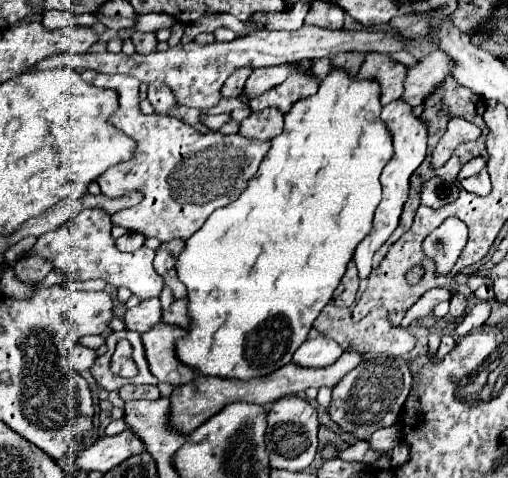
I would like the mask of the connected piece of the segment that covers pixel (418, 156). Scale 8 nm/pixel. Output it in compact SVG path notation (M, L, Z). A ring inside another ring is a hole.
M398 98L396 102L390 102L388 106L384 106L382 110L382 120L386 122L388 130L392 132L392 142L394 142L394 156L392 160L384 166L384 172L380 176L382 182L382 202L376 208L376 216L374 216L374 228L372 232L356 246L354 252L354 262L358 266L358 274L360 278L368 278L370 270L372 270L372 256L376 250L380 250L380 246L390 238L390 234L396 230L400 214L402 214L402 206L408 200L408 190L410 190L410 176L414 174L414 170L424 162L426 158L426 138L428 138L428 130L426 130L426 122L420 116L414 116L412 112L414 108L408 106L402 98Z

